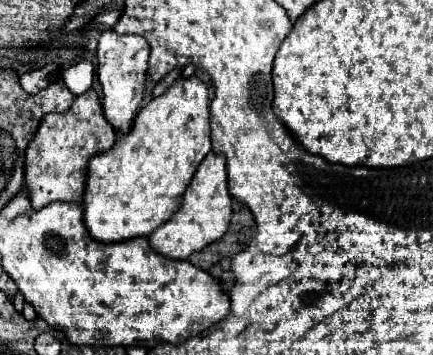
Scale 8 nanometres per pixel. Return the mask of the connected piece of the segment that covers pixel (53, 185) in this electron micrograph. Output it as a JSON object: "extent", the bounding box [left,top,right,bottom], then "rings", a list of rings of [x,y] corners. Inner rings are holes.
{"extent":[25,89,115,209],"rings":[[[95,89],[79,95],[63,113],[49,113],[41,121],[35,139],[27,149],[25,187],[33,209],[43,209],[53,201],[81,201],[87,181],[87,165],[91,157],[109,151],[115,145],[115,131],[107,123],[99,95]]]}

